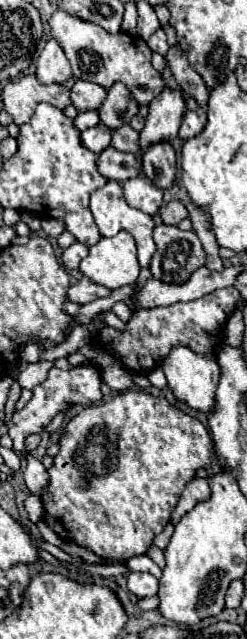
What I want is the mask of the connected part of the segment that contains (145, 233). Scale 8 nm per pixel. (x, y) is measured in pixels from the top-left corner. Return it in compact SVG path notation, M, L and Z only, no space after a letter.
M107 181L105 187L97 189L91 195L91 209L93 209L93 219L95 219L95 225L97 225L99 233L101 233L101 237L113 237L119 231L131 233L135 243L137 243L139 265L141 267L149 267L149 261L151 261L151 257L155 253L155 241L153 241L153 227L155 227L155 223L153 223L151 215L147 215L147 213L127 205L127 201L123 197L123 187L117 181Z

